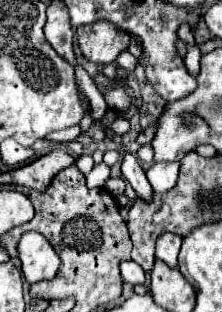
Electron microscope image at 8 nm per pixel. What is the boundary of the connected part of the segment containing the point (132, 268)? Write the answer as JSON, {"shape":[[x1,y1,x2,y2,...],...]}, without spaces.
{"shape":[[122,261,120,263,120,273,122,273,122,279,130,285,142,285,144,283,144,271,134,261]]}

